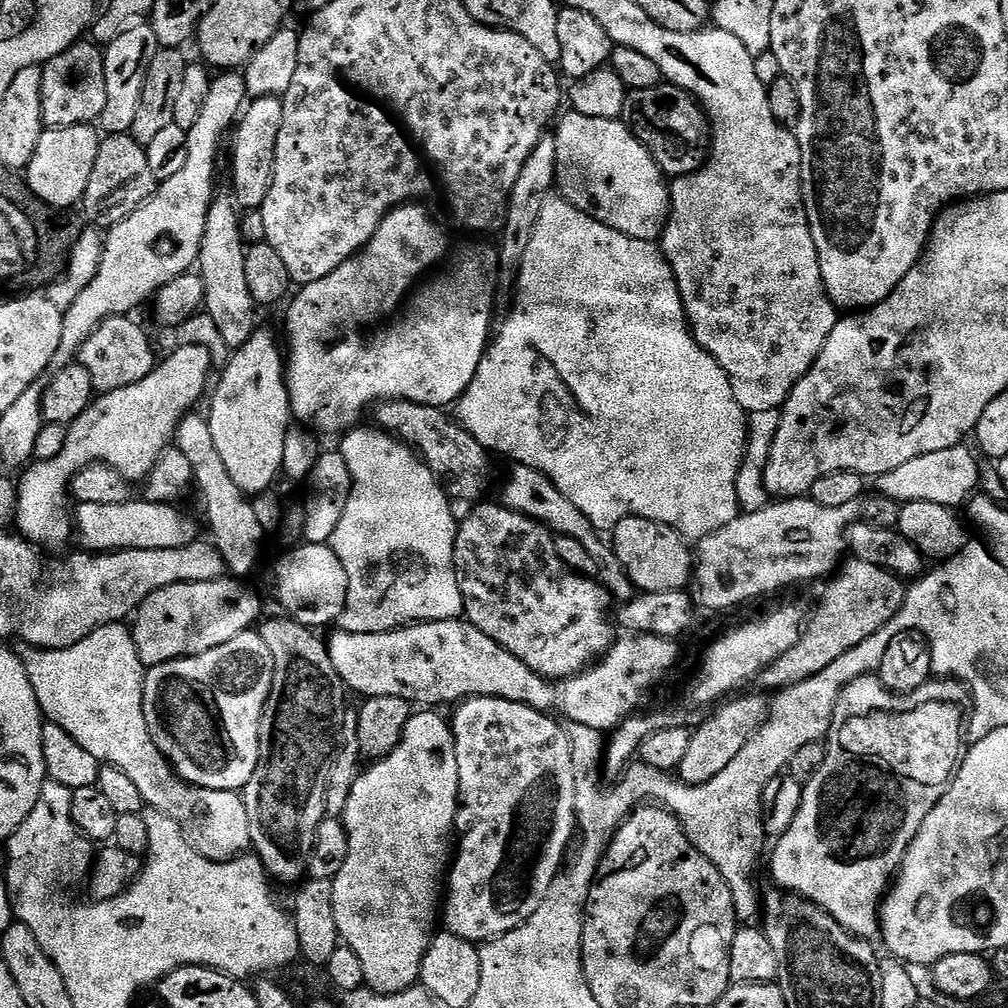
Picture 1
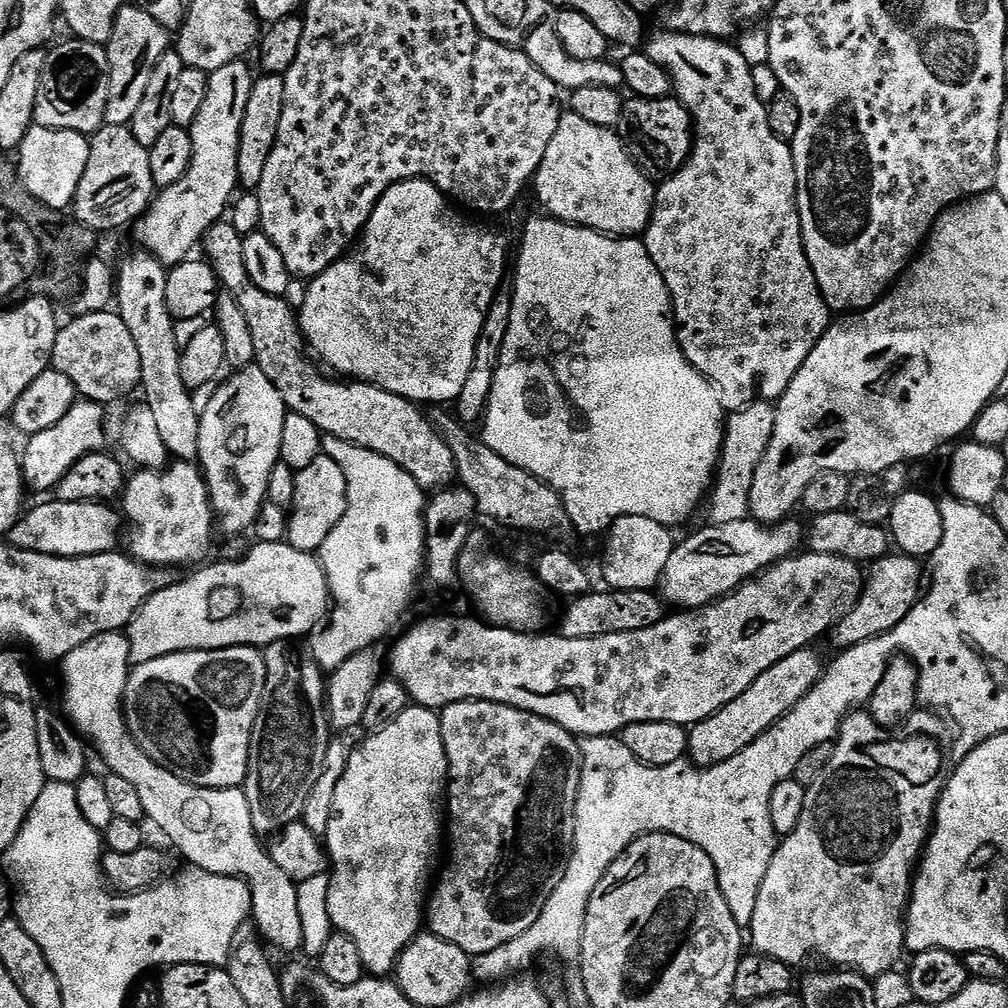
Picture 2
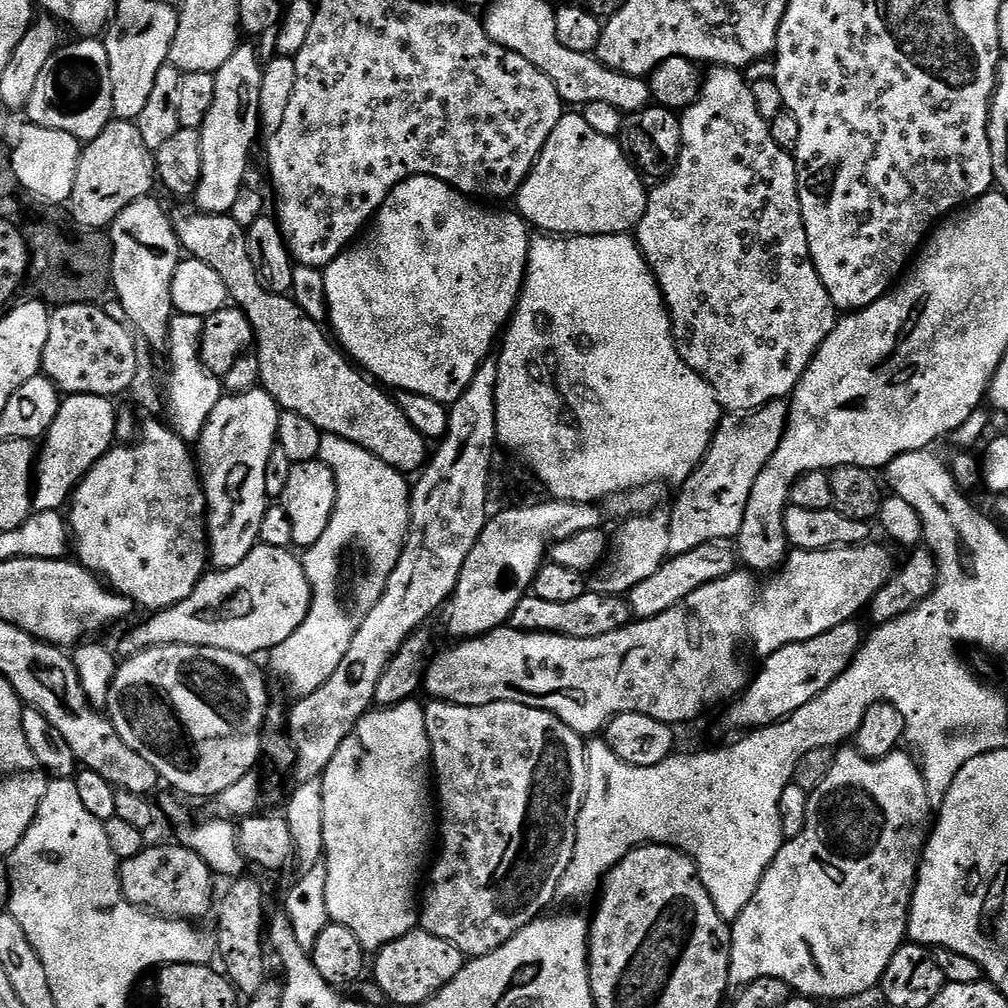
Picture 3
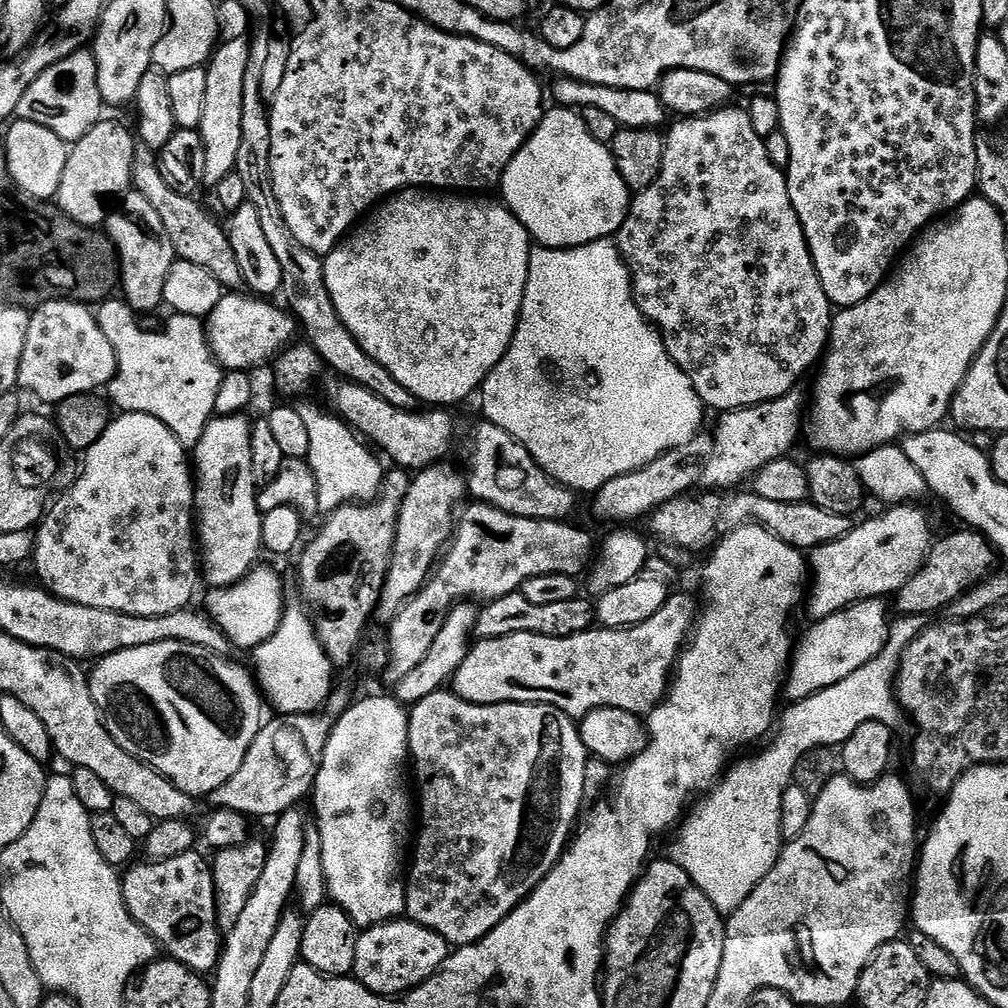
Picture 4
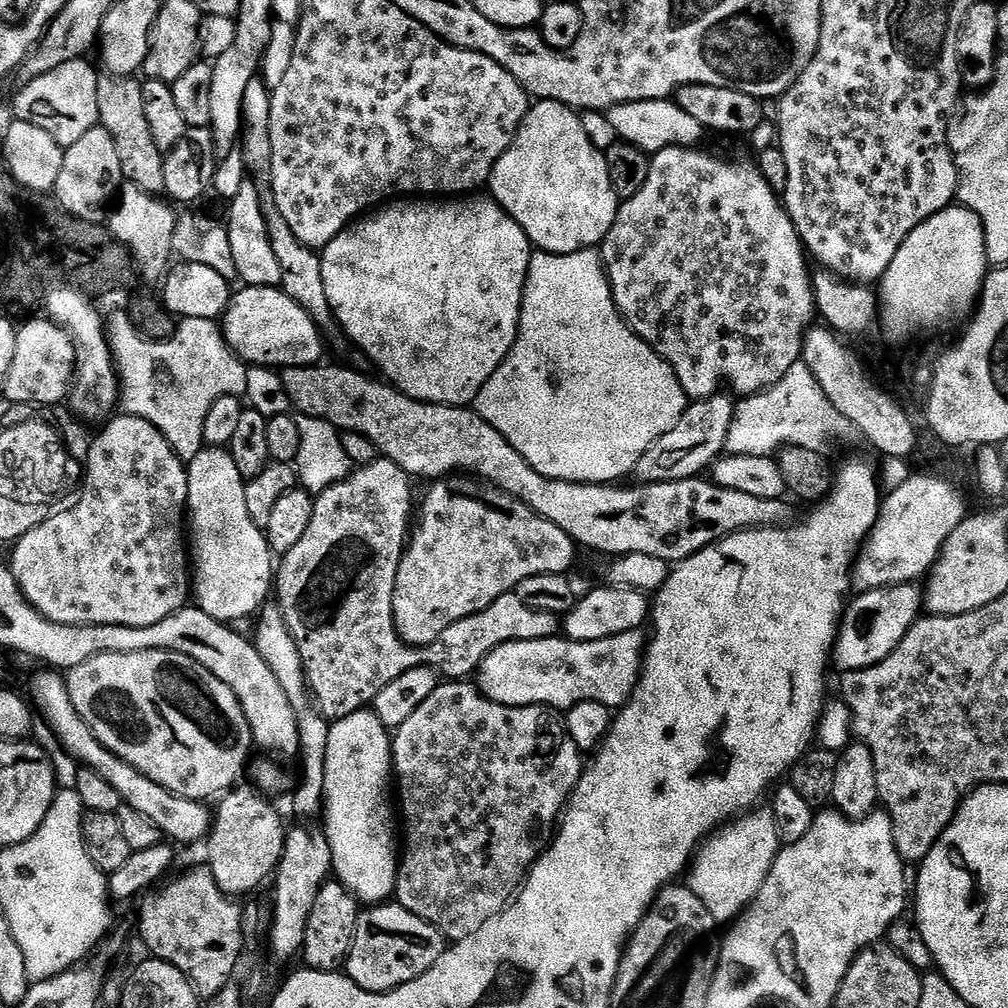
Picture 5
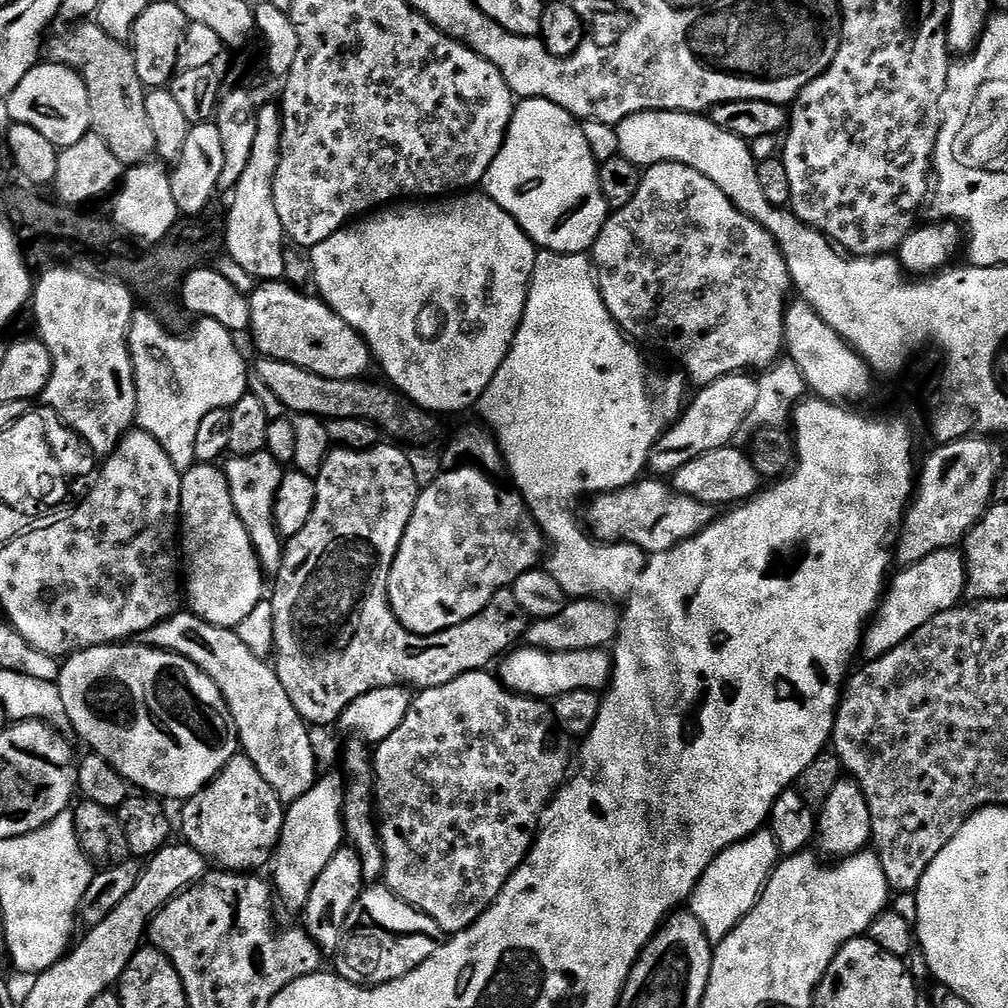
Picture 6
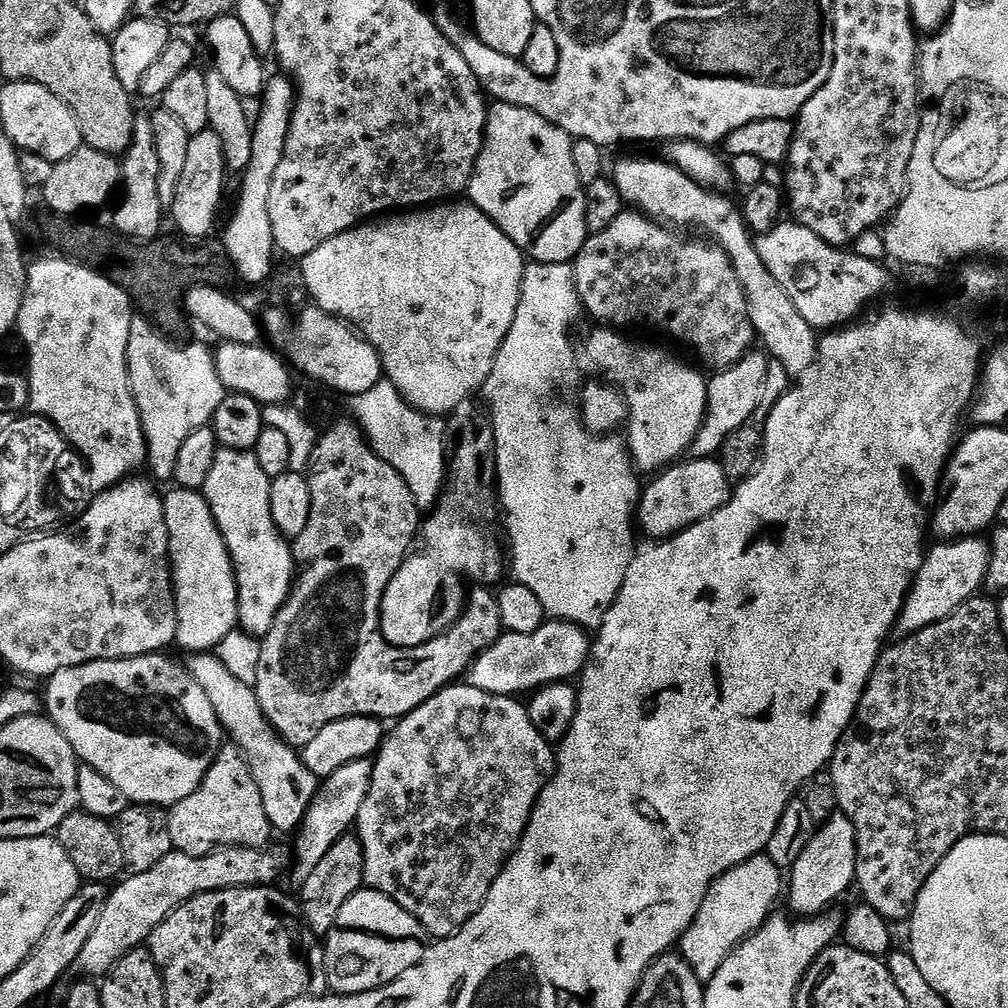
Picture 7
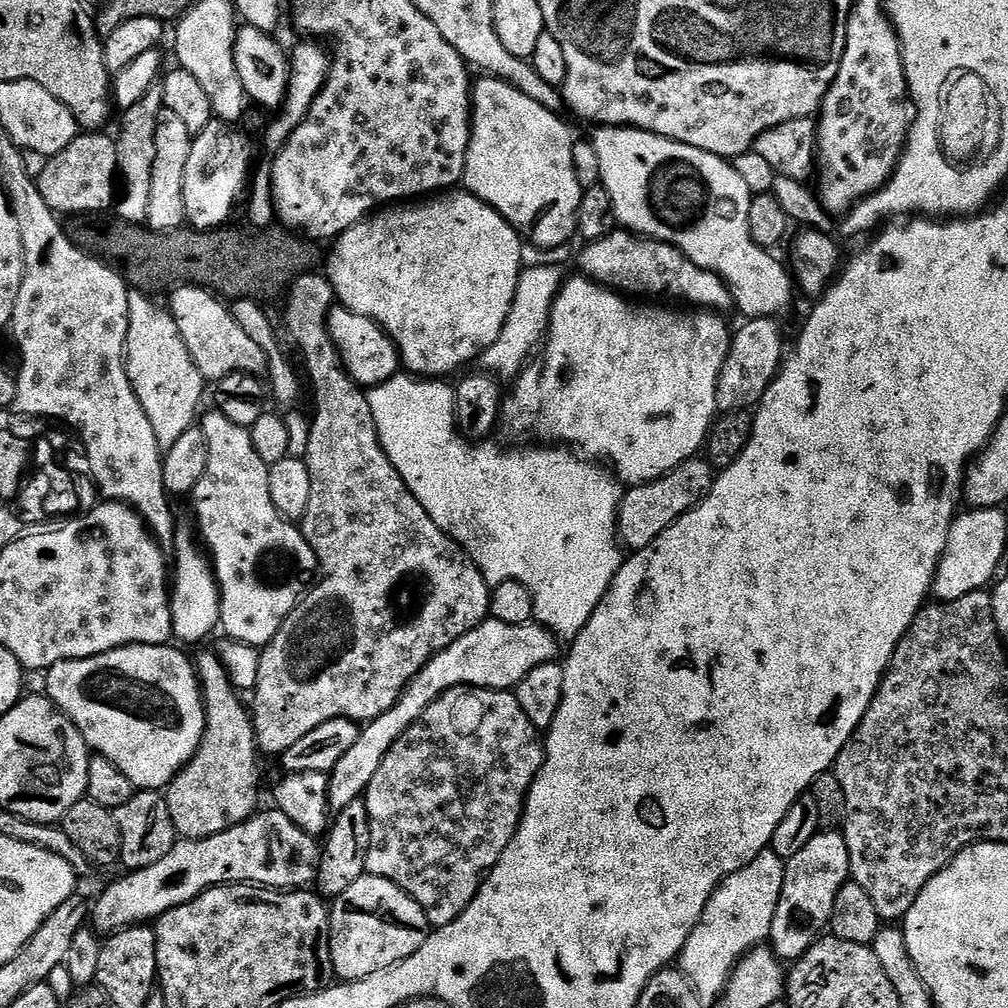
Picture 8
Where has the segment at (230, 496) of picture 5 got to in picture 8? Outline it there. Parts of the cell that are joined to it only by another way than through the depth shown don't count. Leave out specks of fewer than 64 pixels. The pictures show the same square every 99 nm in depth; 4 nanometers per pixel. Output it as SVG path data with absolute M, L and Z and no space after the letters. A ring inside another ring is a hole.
M181 531L174 541L176 564L174 560L174 591L171 593L172 630L175 639L181 640L181 645L196 644L220 628L220 585L216 582L209 557L202 551L197 537L193 536Z

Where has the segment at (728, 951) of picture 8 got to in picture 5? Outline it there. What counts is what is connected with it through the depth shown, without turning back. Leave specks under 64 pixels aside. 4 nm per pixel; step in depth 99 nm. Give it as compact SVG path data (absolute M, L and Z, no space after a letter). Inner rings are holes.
M753 810L721 827L697 851L686 876L687 887L702 898L717 922L732 922L762 890L782 845L771 811Z

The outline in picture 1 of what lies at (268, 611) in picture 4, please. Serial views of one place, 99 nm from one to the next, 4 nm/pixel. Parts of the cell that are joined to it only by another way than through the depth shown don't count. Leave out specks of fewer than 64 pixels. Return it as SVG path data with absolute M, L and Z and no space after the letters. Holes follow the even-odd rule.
M301 543L288 550L280 560L280 604L285 608L291 619L297 620L302 626L313 630L321 630L327 624L335 625L344 613L344 603L348 593L348 579L346 570L342 570L342 562L338 554L328 544ZM221 578L166 586L147 596L130 624L140 661L151 666L181 660L184 656L197 656L249 631L261 619L260 600L240 584L243 583L236 578Z

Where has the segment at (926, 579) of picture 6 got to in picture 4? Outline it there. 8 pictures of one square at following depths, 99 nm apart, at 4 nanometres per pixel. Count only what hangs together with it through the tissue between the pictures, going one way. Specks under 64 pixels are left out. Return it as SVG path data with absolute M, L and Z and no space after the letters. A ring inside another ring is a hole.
M883 599L860 600L857 604L851 604L849 608L843 608L842 611L838 614L827 616L827 618L824 620L817 620L811 625L813 628L805 634L804 641L802 641L801 644L799 641L798 647L795 649L794 655L790 661L790 667L786 673L786 696L789 696L789 701L795 702L798 700L805 700L814 694L818 694L822 690L826 690L830 686L834 686L838 682L842 682L846 678L850 678L850 674L854 674L854 670L862 670L862 666L866 666L866 662L873 660L874 657L884 649L886 642L888 641L888 631L890 629L890 619L888 620L888 608L884 604L887 603L885 603Z

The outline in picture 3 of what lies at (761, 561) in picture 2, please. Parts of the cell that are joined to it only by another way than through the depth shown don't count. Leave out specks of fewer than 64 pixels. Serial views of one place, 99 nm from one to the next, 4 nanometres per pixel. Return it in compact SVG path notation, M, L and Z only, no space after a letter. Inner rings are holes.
M728 542L705 544L687 552L685 556L668 558L660 569L644 582L638 582L627 592L626 599L632 608L632 615L636 620L653 620L658 614L670 610L678 602L682 602L694 590L706 586L710 582L729 576L738 564L738 556L733 545Z

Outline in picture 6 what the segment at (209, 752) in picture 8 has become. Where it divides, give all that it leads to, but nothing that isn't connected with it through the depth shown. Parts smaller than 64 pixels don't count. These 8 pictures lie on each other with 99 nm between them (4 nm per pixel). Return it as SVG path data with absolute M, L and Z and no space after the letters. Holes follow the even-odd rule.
M237 754L198 794L183 801L181 808L184 809L180 812L178 828L179 831L180 828L184 831L183 839L194 850L198 850L198 854L202 854L205 861L212 863L213 860L217 869L256 874L261 871L260 867L264 863L265 867L273 859L282 834L286 808L278 794L274 794L270 782L266 782L266 778L258 774L258 766L254 766L248 756Z

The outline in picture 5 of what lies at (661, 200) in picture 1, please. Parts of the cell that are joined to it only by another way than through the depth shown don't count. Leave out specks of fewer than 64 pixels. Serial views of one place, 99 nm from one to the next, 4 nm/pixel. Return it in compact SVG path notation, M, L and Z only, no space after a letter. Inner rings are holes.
M537 99L511 146L498 158L490 181L491 199L522 226L541 252L574 254L603 244L622 203L610 182L608 158L586 138L577 109Z

